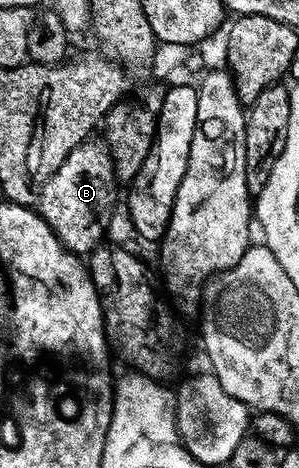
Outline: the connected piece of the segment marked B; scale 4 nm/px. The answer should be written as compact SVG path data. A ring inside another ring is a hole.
M90 138L82 140L75 150L59 166L59 170L41 187L41 197L37 199L35 208L41 217L51 226L51 230L59 238L59 242L67 251L74 254L88 254L106 239L105 231L113 220L113 203L117 200L118 181L113 174L113 159L109 157L109 147L104 139Z

